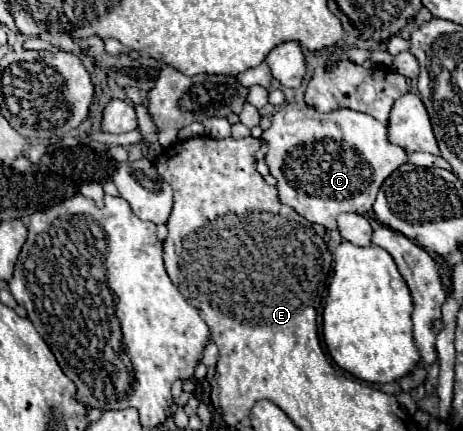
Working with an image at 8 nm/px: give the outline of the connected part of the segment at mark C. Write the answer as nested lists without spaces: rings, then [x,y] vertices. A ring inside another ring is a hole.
[[[284,104],[272,116],[272,124],[262,132],[260,142],[268,144],[264,160],[270,168],[270,174],[278,180],[276,190],[280,202],[296,210],[310,224],[320,224],[326,230],[336,228],[336,218],[342,212],[368,214],[382,182],[406,162],[406,152],[386,140],[386,124],[348,108],[334,110],[332,114],[320,114],[306,104]],[[328,140],[340,142],[342,146],[328,146]]]

